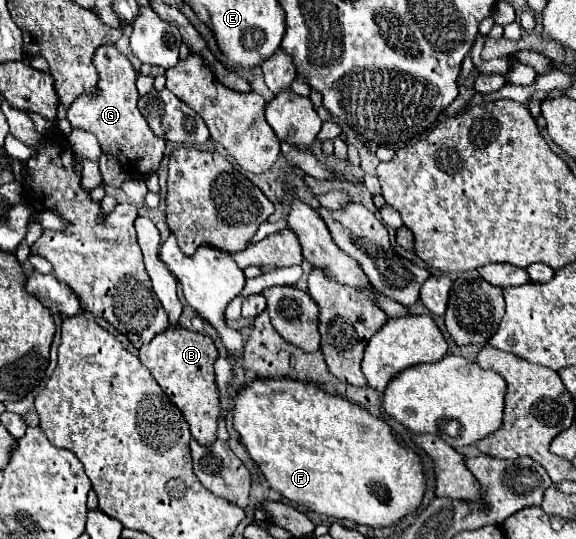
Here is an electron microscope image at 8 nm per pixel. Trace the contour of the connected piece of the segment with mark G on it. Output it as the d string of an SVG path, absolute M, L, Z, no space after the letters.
M103 45L97 49L93 63L99 71L99 91L95 97L81 95L67 109L69 123L73 127L81 127L93 133L99 139L103 153L115 157L123 165L125 173L147 175L149 171L157 171L165 151L165 141L155 133L151 133L145 117L137 109L137 99L139 99L135 87L137 73L131 61L123 53L119 53L115 45Z

